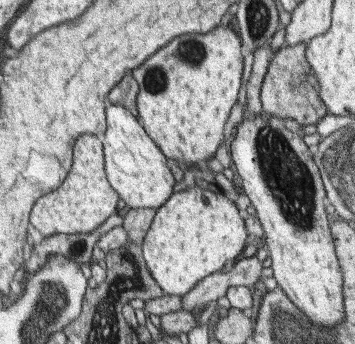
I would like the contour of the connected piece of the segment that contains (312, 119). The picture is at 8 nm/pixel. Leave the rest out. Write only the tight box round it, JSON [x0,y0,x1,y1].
[260,44,328,125]

